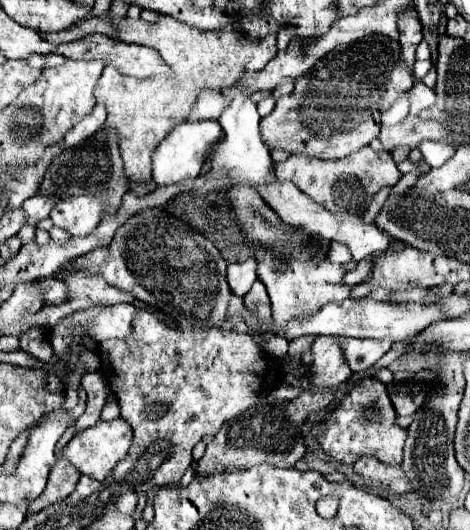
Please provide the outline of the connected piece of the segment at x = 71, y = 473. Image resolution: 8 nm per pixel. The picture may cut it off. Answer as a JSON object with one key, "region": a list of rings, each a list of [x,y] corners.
{"region":[[[62,457],[62,459],[52,467],[52,471],[50,471],[50,475],[48,475],[46,489],[42,491],[42,495],[30,503],[30,513],[38,513],[38,511],[42,511],[42,509],[50,507],[50,505],[54,505],[54,503],[58,503],[58,501],[62,501],[62,499],[66,499],[66,497],[74,491],[76,483],[78,483],[78,477],[80,477],[78,469],[72,467],[72,465]]]}

